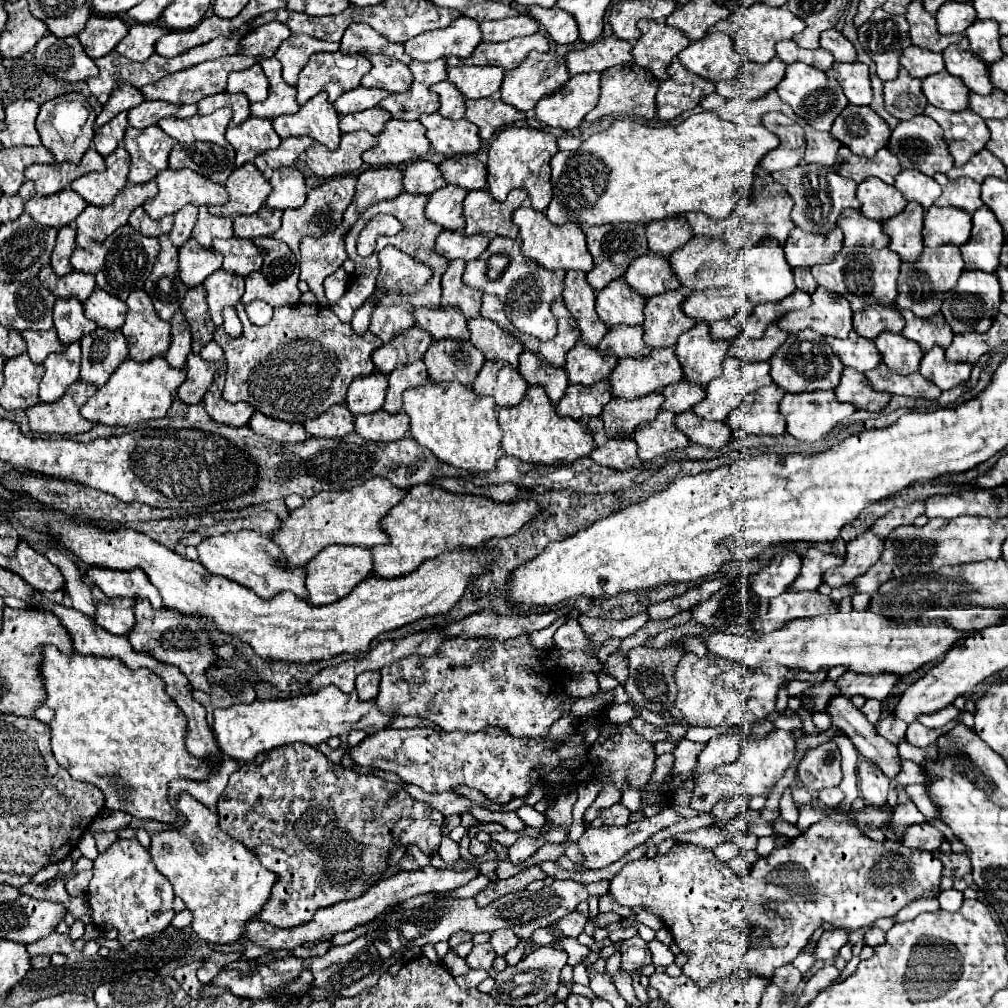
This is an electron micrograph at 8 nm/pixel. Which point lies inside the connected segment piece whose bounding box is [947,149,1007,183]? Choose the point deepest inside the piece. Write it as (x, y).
(984, 164)

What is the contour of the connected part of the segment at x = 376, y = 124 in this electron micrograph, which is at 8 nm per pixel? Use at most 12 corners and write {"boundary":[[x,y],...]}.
{"boundary":[[381,107],[341,117],[341,131],[379,135],[391,113]]}

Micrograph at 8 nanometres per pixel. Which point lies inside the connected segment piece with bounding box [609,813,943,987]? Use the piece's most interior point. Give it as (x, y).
(830, 873)

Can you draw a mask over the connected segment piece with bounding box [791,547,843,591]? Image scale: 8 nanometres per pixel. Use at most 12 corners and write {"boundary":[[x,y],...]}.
{"boundary":[[815,547],[803,551],[801,575],[791,589],[817,591],[823,573],[843,563]]}

